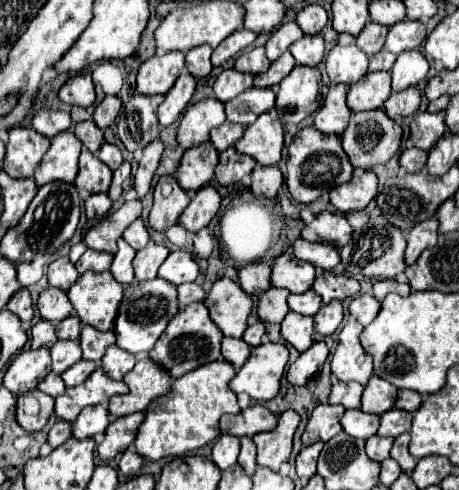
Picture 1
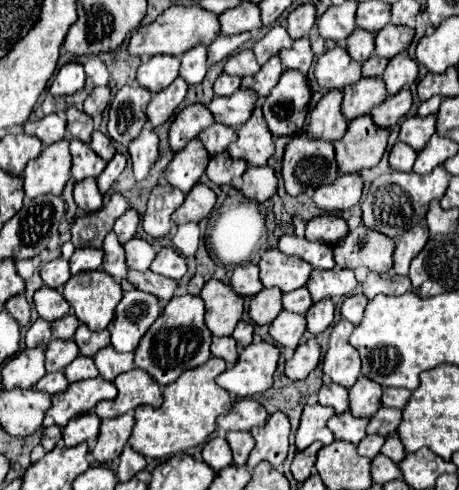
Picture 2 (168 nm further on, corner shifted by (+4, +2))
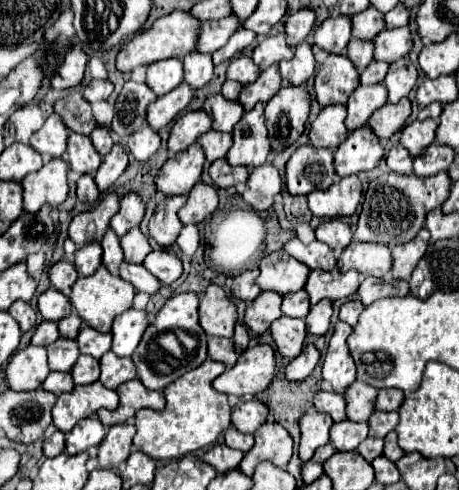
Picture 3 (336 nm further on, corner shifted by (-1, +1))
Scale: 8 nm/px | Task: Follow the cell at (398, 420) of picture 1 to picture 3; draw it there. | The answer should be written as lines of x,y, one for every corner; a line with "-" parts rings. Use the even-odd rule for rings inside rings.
374,411
370,415
370,421
368,421
368,427
370,427
370,437
386,437
394,427
398,425
398,413
390,411

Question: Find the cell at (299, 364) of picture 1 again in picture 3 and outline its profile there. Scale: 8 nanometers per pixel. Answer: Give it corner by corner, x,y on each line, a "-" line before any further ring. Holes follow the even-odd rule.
306,345
302,349
302,353
288,363
288,367
286,367
286,379
288,381
304,381
314,371
318,359
320,359
318,349
314,345

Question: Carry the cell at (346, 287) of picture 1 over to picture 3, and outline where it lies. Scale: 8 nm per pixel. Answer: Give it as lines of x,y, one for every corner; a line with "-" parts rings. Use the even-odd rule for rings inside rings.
338,269
332,271
312,271
306,281
306,291
310,295
310,303
316,305
320,299
346,299
358,291
358,271
350,269
340,273

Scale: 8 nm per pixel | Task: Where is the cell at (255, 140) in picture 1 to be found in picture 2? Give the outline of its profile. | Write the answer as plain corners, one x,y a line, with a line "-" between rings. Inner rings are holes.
261,106
253,110
253,116
237,130
237,136
239,138
227,148
233,158
243,158
253,166
265,166
275,152
273,134
265,124

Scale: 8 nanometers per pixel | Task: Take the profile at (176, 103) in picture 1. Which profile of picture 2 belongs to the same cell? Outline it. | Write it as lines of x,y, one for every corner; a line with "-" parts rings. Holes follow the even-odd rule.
179,76
171,82
171,86
167,86
165,90
157,92
153,98
151,98
151,104
145,108
145,114
149,118
149,122
157,128
161,124
165,124
171,114
175,112
175,108
183,102
187,94
187,82

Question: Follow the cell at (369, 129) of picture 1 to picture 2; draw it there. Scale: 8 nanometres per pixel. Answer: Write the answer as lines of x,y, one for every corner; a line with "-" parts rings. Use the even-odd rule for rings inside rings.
359,116
349,122
341,140
335,142
339,172
361,172
363,168
377,166
385,154
389,130
373,124
371,116

